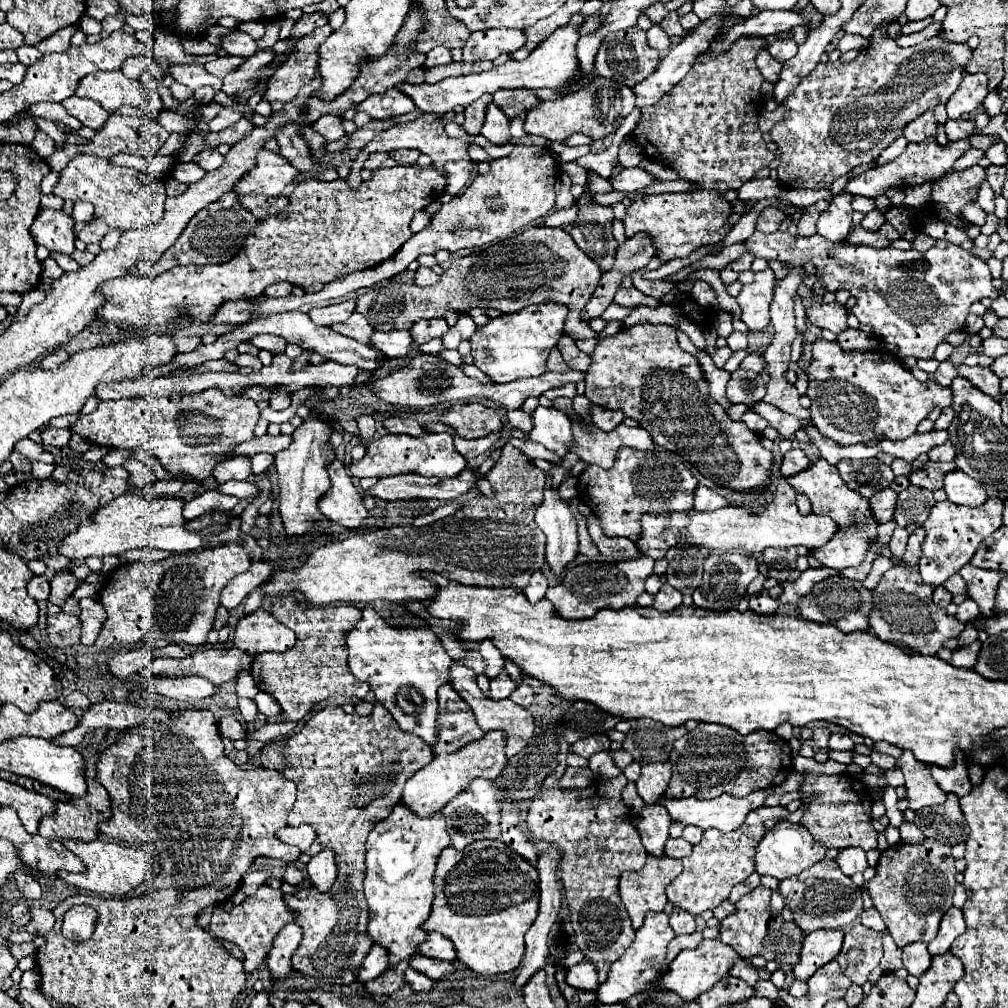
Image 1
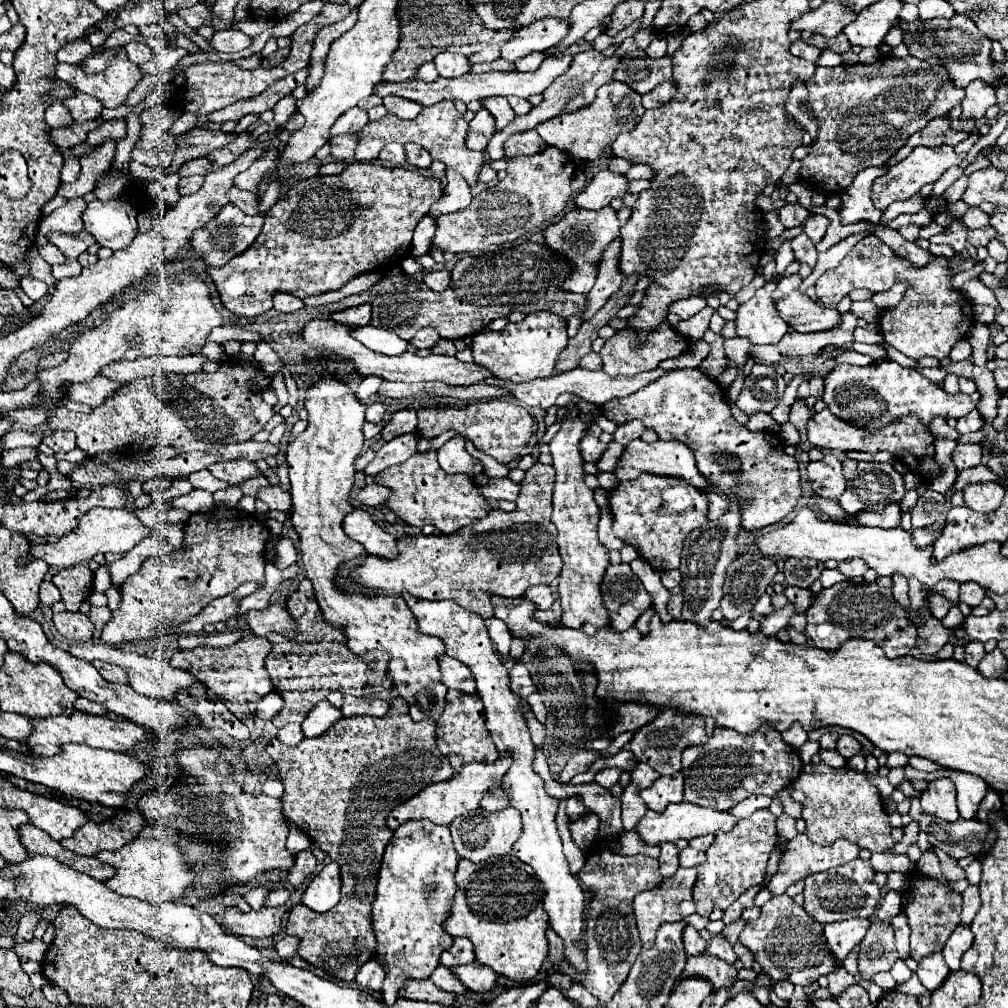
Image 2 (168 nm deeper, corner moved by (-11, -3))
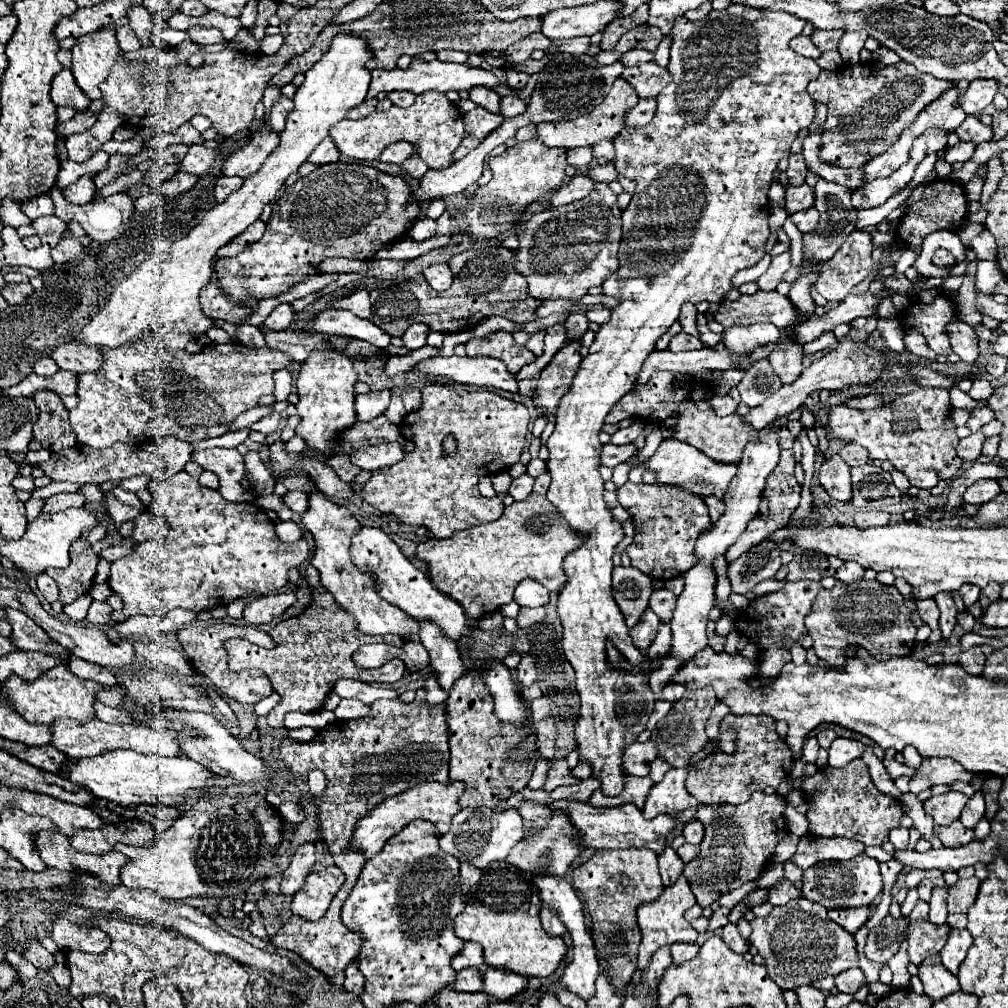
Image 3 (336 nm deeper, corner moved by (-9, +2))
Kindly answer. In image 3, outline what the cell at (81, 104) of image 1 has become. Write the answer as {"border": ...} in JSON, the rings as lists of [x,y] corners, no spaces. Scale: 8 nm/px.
{"border":[[[64,68],[58,76],[54,76],[50,96],[56,106],[68,106],[68,108],[74,108],[76,112],[82,112],[90,106],[88,96],[76,84],[70,68]]]}

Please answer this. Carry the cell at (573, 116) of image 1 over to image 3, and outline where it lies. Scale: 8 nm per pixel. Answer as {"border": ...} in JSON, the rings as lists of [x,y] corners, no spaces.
{"border":[[[618,78],[610,90],[610,94],[606,96],[606,100],[602,104],[598,104],[590,114],[584,114],[576,120],[566,120],[566,122],[550,122],[550,124],[538,124],[538,138],[546,144],[546,146],[560,146],[560,148],[580,148],[580,146],[592,146],[600,140],[612,140],[614,136],[618,136],[618,132],[624,126],[624,114],[634,108],[638,104],[638,94],[634,92],[634,88]]]}

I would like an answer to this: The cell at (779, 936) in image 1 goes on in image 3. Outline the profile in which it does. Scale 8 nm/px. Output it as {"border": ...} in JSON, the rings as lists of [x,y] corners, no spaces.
{"border":[[[806,898],[792,900],[786,906],[776,906],[768,916],[754,918],[750,926],[750,944],[758,948],[758,954],[764,958],[764,966],[768,968],[770,978],[782,990],[794,990],[802,984],[814,984],[826,976],[838,976],[838,972],[858,966],[854,936],[842,926],[834,924],[826,916],[826,908]]]}

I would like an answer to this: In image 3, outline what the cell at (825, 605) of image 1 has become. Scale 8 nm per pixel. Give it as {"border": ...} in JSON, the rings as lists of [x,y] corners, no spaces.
{"border":[[[860,580],[856,584],[836,582],[832,590],[820,590],[810,614],[806,616],[808,634],[814,640],[814,652],[828,666],[846,664],[846,648],[866,648],[874,658],[888,660],[890,656],[908,656],[914,648],[916,626],[910,620],[910,610],[902,594],[894,586]]]}

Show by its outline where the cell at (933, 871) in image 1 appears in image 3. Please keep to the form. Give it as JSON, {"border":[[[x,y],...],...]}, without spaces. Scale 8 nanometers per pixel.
{"border":[[[910,922],[910,928],[908,928],[908,954],[910,954],[910,962],[912,964],[922,964],[922,960],[926,960],[928,956],[932,954],[938,954],[946,940],[948,940],[948,926],[936,926],[932,922]]]}

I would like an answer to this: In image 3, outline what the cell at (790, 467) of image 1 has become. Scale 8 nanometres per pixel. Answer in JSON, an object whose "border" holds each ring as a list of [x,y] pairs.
{"border":[[[838,454],[822,462],[818,470],[818,482],[828,492],[830,498],[840,500],[840,502],[850,502],[850,496],[852,496],[850,466]]]}

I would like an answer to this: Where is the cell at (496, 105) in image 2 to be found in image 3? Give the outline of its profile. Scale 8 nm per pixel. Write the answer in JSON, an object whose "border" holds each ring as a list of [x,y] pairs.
{"border":[[[470,88],[470,100],[490,112],[498,112],[500,96],[492,88]]]}

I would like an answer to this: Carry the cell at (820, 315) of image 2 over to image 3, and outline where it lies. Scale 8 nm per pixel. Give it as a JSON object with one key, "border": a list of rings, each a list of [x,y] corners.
{"border":[[[758,290],[754,296],[740,296],[738,300],[720,302],[716,312],[710,314],[724,328],[730,326],[746,326],[758,322],[772,322],[778,328],[786,328],[798,318],[792,302],[778,294],[776,290],[764,292]]]}

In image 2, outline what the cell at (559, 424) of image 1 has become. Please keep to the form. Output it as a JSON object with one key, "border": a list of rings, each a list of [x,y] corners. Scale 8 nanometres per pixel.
{"border":[[[584,437],[584,441],[580,441],[580,453],[584,457],[584,461],[596,463],[600,459],[600,455],[604,453],[606,445],[602,441],[598,441],[596,437]]]}

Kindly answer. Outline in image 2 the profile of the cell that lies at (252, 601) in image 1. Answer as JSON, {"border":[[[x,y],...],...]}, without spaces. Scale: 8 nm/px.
{"border":[[[280,537],[280,541],[276,543],[276,557],[274,557],[276,569],[286,569],[296,561],[298,561],[298,555],[296,555],[294,543],[288,537]]]}

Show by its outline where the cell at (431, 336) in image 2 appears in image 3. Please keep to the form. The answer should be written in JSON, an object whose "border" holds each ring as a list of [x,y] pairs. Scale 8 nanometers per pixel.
{"border":[[[412,324],[404,336],[402,336],[402,342],[408,350],[418,350],[426,344],[426,336],[428,336],[428,326],[426,324]]]}

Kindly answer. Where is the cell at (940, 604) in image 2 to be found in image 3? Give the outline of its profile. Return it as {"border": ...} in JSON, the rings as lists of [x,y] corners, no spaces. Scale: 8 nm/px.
{"border":[[[914,600],[916,602],[916,612],[928,624],[932,630],[938,628],[938,606],[934,600]]]}

